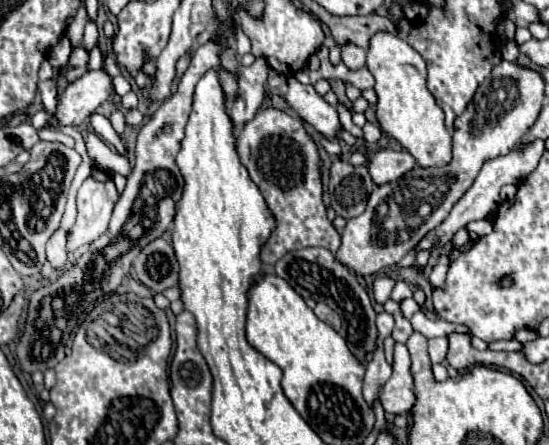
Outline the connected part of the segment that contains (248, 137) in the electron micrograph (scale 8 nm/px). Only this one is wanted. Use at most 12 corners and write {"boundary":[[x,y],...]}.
{"boundary":[[260,110],[236,136],[276,228],[260,250],[340,234],[326,218],[318,146],[304,122]]}

